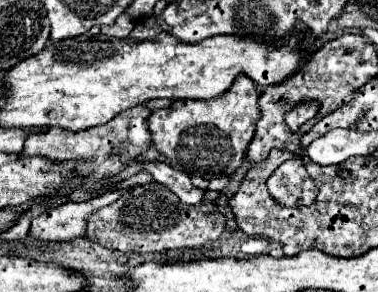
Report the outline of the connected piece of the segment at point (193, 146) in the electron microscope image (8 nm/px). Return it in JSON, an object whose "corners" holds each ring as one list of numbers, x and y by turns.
{"corners":[[241,76,241,78,235,78,233,86,223,96,217,96,211,100,177,100,165,110,153,110,147,122,153,136,153,146,171,160,169,164,175,170,181,170,189,176,201,176,205,180,231,176,241,166,247,146,255,136,255,124,257,124,257,118,261,116,257,98,259,98,257,86,251,82,251,78]]}

